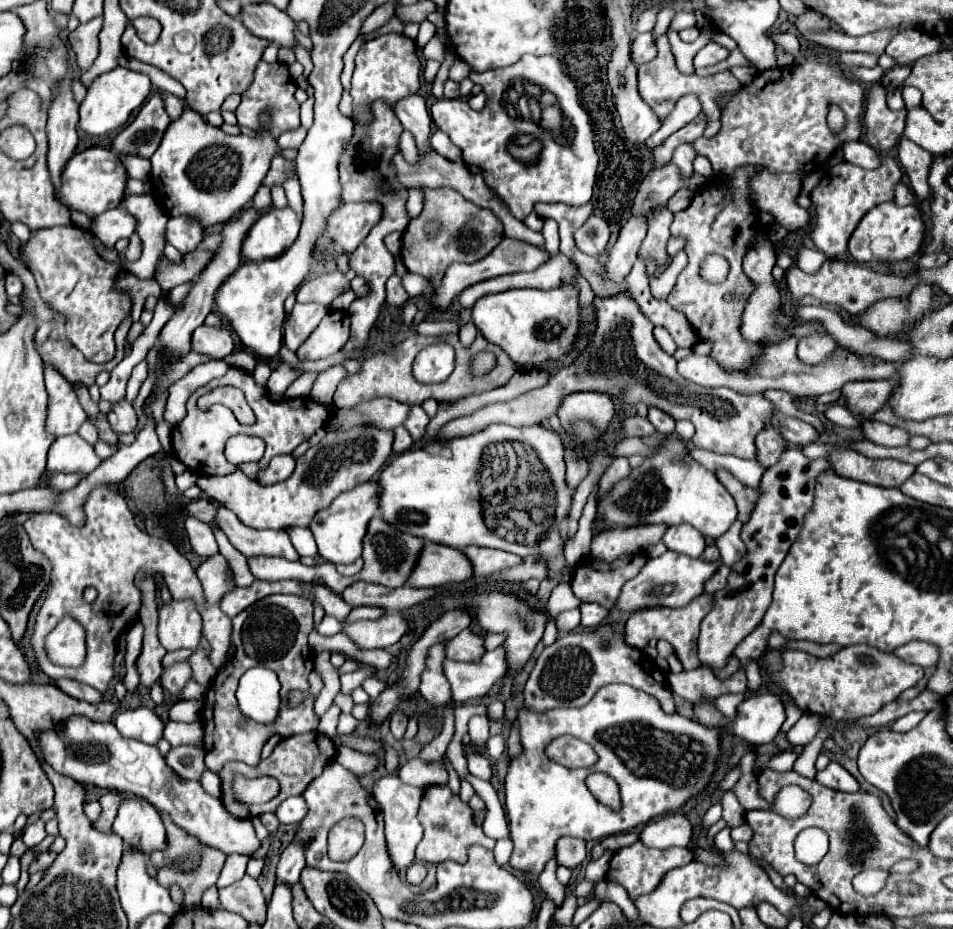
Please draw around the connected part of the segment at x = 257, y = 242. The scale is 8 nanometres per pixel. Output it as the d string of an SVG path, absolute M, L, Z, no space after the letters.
M290 207L272 209L248 231L246 239L242 241L240 259L246 263L260 263L264 259L278 257L282 251L286 251L286 247L290 247L290 243L294 243L298 231L300 217Z

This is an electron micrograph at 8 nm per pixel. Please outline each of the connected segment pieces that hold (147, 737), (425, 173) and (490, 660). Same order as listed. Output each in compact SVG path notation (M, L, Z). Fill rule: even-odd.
M138 707L138 709L122 709L116 715L116 727L122 737L132 737L136 741L154 745L162 737L164 723L152 709Z
M430 149L430 151L426 151L424 155L418 155L418 161L416 161L416 163L408 163L402 155L396 155L396 157L394 157L394 165L396 165L396 171L398 171L398 181L400 181L402 185L406 185L406 187L420 187L420 189L422 189L422 187L430 187L430 189L434 189L434 187L450 187L450 189L456 189L456 191L458 191L460 195L464 195L470 203L474 203L474 205L478 205L478 207L484 207L484 209L490 209L490 211L502 221L502 225L504 225L504 235L506 235L506 237L514 237L514 239L520 239L520 241L528 241L528 243L538 245L538 247L544 245L542 233L536 233L536 231L528 229L522 221L514 219L514 217L506 211L506 205L504 205L500 199L496 199L496 195L490 195L490 189L486 187L484 179L482 179L480 175L474 175L472 171L468 171L464 163L452 163L452 161L440 157L434 149Z
M500 647L484 653L480 661L472 663L444 659L442 667L452 685L454 701L474 701L488 695L494 683L506 675L506 659Z

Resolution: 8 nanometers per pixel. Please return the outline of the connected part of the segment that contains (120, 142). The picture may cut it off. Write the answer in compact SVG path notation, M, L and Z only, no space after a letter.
M152 93L150 99L140 107L134 121L126 125L112 141L112 151L118 157L136 155L142 159L150 159L158 149L168 125L170 117L164 111L162 97L158 93Z

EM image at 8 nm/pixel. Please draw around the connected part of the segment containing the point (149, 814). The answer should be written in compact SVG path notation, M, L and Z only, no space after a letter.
M128 799L118 809L112 831L124 841L124 845L142 855L154 851L166 851L166 829L158 811L144 801Z

